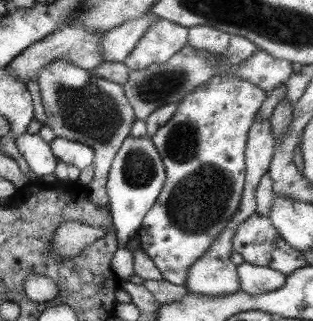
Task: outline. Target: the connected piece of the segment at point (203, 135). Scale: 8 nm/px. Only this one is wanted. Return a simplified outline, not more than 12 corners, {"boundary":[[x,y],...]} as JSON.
{"boundary":[[209,25],[219,72],[150,139],[165,181],[136,232],[161,278],[226,229],[267,94],[233,76],[258,47]]}

